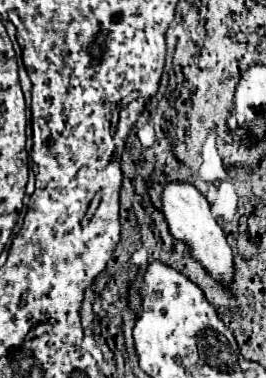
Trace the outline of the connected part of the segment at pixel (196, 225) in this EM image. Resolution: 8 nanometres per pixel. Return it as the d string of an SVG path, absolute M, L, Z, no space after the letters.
M170 181L162 191L162 213L168 223L170 235L188 245L192 259L196 259L206 273L218 281L224 289L230 289L234 283L234 257L232 249L226 243L226 235L222 227L216 223L208 199L192 185L184 181Z

